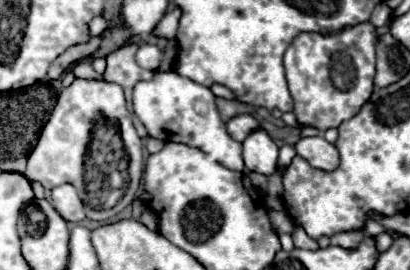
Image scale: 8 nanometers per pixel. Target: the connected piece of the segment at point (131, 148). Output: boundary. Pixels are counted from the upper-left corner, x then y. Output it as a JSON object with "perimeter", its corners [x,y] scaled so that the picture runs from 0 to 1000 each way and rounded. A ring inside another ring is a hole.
{"perimeter":[[[180,296],[166,326],[156,326],[141,356],[141,378],[137,378],[137,400],[127,407],[122,444],[112,452],[93,511],[93,533],[68,578],[68,622],[59,652],[73,674],[98,674],[112,704],[127,704],[146,681],[176,681],[195,711],[205,711],[205,578],[210,578],[220,511],[224,511],[229,444],[239,430],[259,430],[259,444],[273,444],[288,459],[302,556],[317,585],[317,607],[312,607],[317,681],[312,681],[307,726],[273,770],[273,800],[234,800],[234,778],[215,778],[220,815],[263,815],[263,807],[278,807],[288,785],[298,785],[327,741],[337,689],[341,689],[346,630],[351,630],[351,533],[346,533],[346,511],[332,496],[332,474],[322,467],[322,437],[307,400],[302,341],[288,311],[268,311],[254,296]]]}

